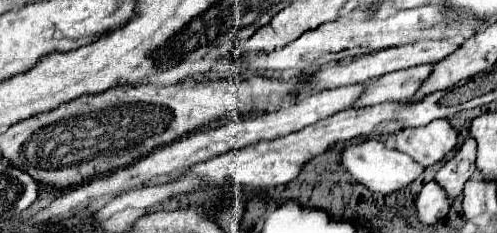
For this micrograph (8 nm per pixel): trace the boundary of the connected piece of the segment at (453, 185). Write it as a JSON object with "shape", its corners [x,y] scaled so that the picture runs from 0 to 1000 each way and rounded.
{"shape":[[[938,592],[926,652],[881,730],[877,781],[897,824],[905,867],[913,867],[930,833],[938,773],[958,738],[954,687],[958,687],[958,618],[950,592]]]}

